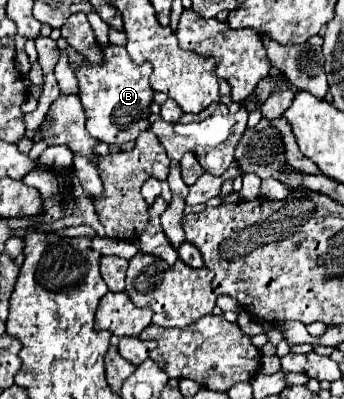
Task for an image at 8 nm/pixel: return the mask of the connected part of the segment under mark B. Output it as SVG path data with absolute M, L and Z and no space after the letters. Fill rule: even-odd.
M102 47L104 63L90 65L82 63L76 69L78 83L80 83L80 99L86 109L86 129L88 133L102 143L108 145L122 145L134 141L142 131L150 127L150 103L152 103L152 87L150 87L150 73L152 65L136 65L130 61L124 47Z

